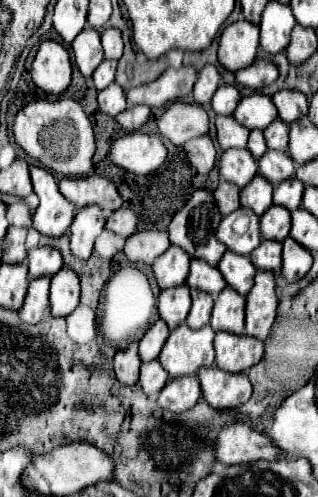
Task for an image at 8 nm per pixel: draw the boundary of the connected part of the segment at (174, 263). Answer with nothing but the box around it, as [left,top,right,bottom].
[153,246,191,290]

